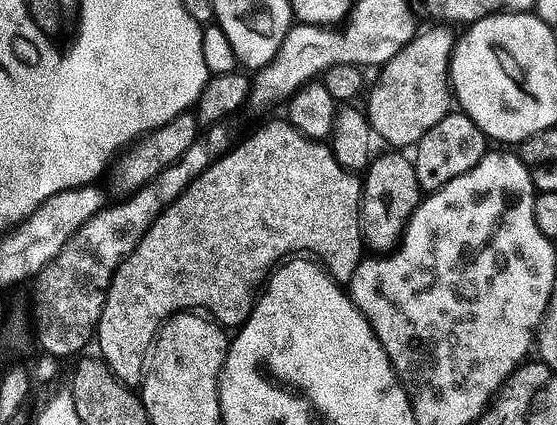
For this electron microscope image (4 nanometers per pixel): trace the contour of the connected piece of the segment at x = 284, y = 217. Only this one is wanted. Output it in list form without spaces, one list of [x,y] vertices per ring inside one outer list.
[[[273,120],[270,124],[263,125],[250,140],[245,140],[238,148],[236,145],[226,152],[198,180],[193,180],[191,186],[187,186],[185,193],[153,223],[151,230],[147,230],[143,242],[139,242],[139,246],[119,266],[109,287],[101,321],[97,323],[95,348],[101,351],[98,352],[100,359],[105,361],[105,365],[115,374],[115,378],[123,382],[126,388],[137,390],[142,387],[147,375],[147,361],[168,320],[180,316],[182,312],[201,313],[208,314],[226,330],[241,329],[247,322],[247,318],[251,318],[269,277],[273,275],[278,265],[290,258],[297,258],[302,254],[309,258],[316,258],[324,265],[329,275],[342,286],[348,285],[349,281],[355,278],[355,270],[359,270],[363,259],[361,251],[365,252],[367,248],[361,230],[362,181],[358,177],[356,180],[349,173],[350,169],[337,161],[337,156],[328,143],[305,137],[293,124],[281,120]]]

